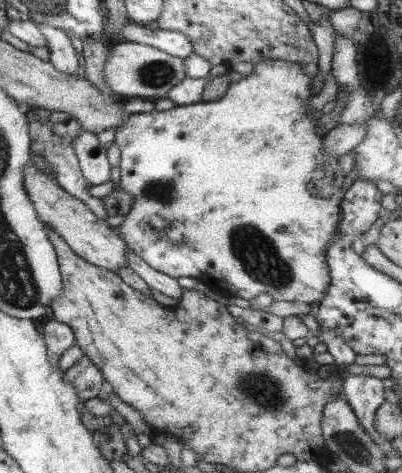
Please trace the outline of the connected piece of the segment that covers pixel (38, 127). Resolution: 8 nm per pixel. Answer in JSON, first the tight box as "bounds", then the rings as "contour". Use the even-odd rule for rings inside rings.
{"bounds":[27,114,109,221],"contour":[[[27,114],[27,116],[29,119],[29,135],[32,137],[32,158],[39,154],[39,156],[49,164],[49,170],[53,172],[57,183],[62,189],[69,192],[74,198],[81,200],[98,218],[107,221],[109,214],[105,211],[104,203],[100,198],[91,196],[90,193],[88,193],[87,182],[81,171],[79,158],[72,144],[70,144],[68,140],[64,140],[63,137],[55,135],[52,132],[50,124],[42,124],[42,122],[37,119],[37,116],[32,114]]]}

